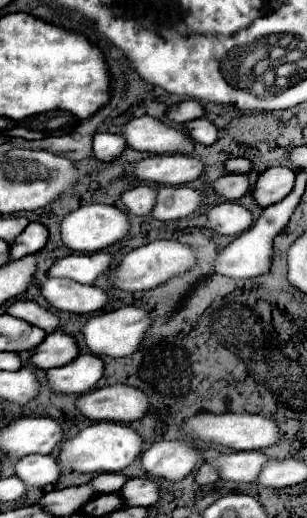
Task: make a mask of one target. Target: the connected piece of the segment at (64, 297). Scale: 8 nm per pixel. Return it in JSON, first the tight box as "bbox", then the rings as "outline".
{"bbox":[42,277,108,313],"outline":[[[56,277],[42,285],[42,295],[52,307],[68,313],[92,313],[108,303],[108,293],[104,289]]]}

